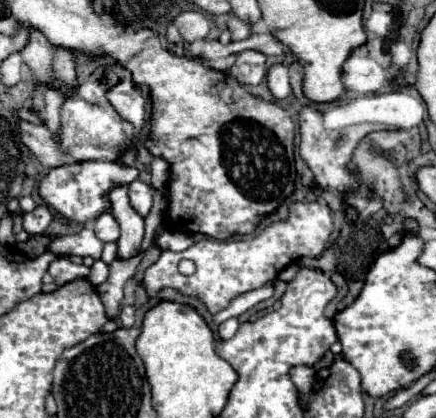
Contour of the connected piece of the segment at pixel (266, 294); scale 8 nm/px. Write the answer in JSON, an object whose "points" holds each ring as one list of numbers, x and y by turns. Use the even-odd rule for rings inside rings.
{"points":[[273,281,267,283,267,285,261,287,261,289,243,293,243,295,239,295,237,299,233,299,233,301,229,303,229,307,225,307,223,311,219,311,219,313,213,315,213,323,221,325,223,321,227,321,227,319,231,319,231,317,239,317,239,315,243,315,247,309,251,309,253,305,257,305,259,301,269,299,271,295,273,295]]}

